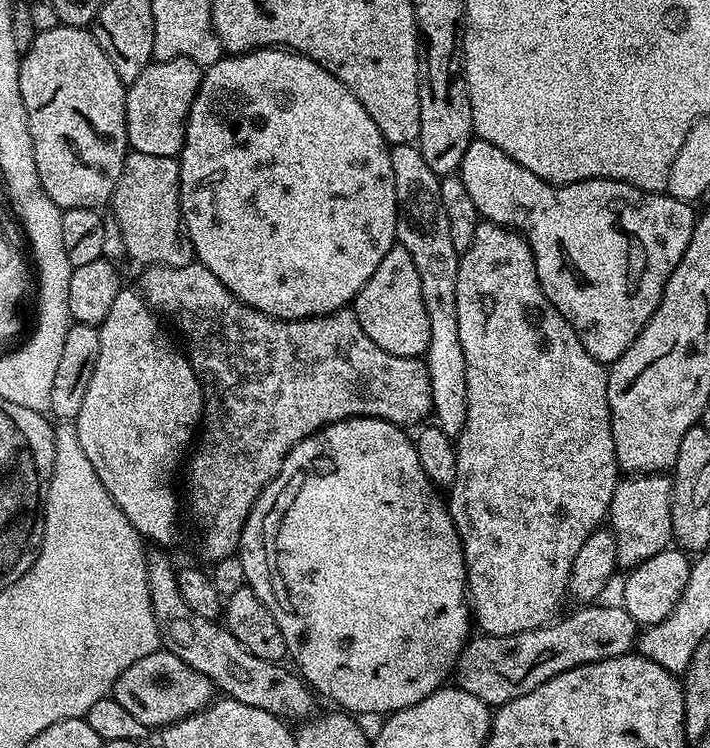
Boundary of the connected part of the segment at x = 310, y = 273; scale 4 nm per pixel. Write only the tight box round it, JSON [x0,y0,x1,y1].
[178,48,397,320]

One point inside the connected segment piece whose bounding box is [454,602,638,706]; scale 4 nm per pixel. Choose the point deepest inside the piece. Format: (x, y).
(497, 669)

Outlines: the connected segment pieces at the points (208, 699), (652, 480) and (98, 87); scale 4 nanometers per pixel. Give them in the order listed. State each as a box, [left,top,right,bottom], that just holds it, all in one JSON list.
[[111,650,214,730],[608,472,674,570],[18,26,128,209]]

